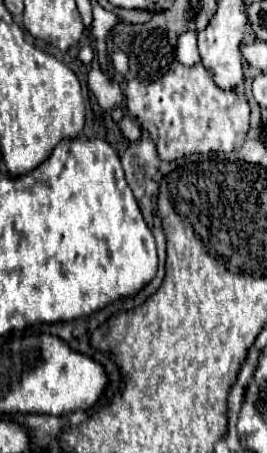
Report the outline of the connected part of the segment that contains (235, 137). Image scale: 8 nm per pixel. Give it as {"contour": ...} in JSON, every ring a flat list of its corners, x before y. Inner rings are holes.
{"contour":[[202,64,174,68,158,82,142,84,130,80,126,88,126,108,142,128,152,136,162,160,178,160,190,154,206,152,234,152,244,144,250,108,238,92,220,90,208,76]]}

